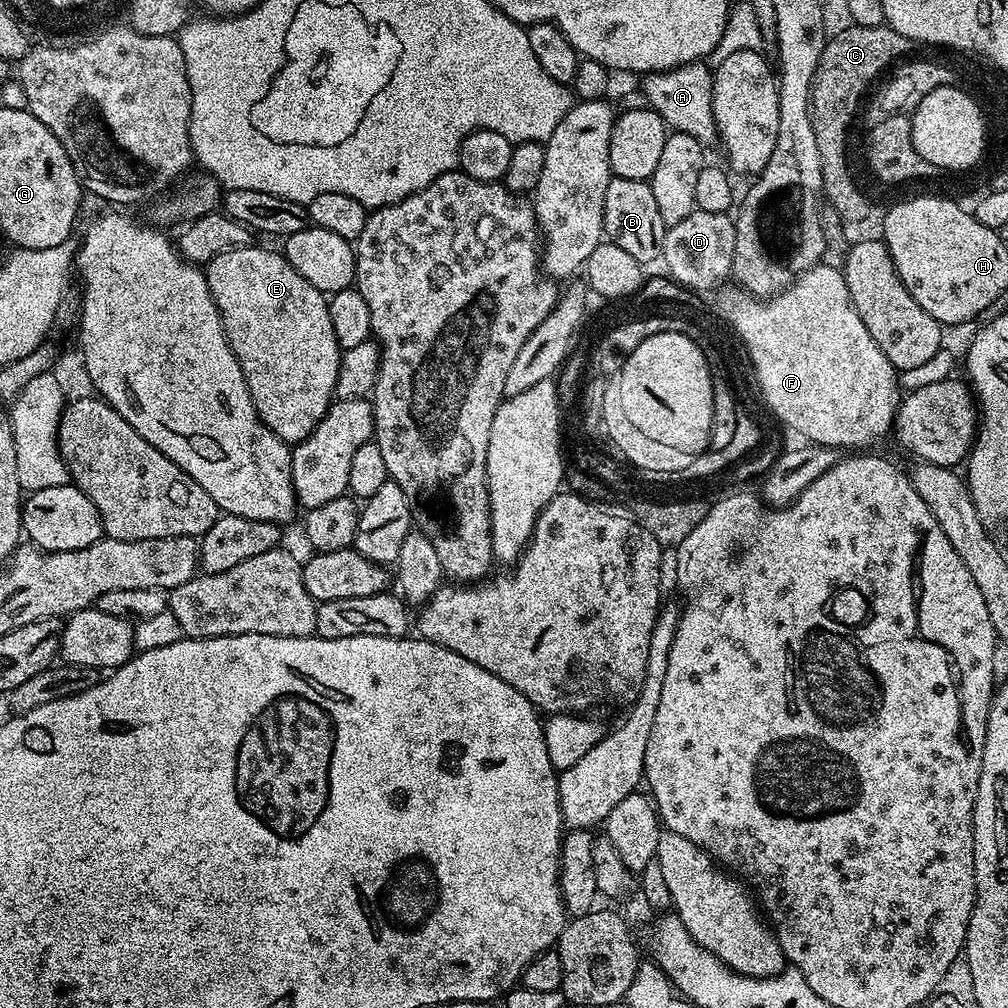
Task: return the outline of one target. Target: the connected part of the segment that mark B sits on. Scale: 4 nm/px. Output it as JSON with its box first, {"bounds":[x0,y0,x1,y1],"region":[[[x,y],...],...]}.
{"bounds":[604,176,665,262],"region":[[[613,176],[606,186],[604,202],[604,236],[607,243],[622,246],[622,250],[626,250],[626,254],[631,254],[635,260],[647,262],[660,256],[665,231],[651,183]]]}

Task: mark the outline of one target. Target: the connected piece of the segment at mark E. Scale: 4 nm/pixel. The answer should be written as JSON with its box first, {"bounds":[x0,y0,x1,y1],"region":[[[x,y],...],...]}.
{"bounds":[206,247,342,446],"region":[[[256,247],[231,248],[229,252],[218,254],[206,265],[206,275],[212,300],[220,311],[221,322],[224,323],[224,336],[228,339],[228,344],[234,350],[234,354],[242,366],[242,374],[246,378],[252,401],[262,418],[262,422],[285,444],[295,446],[297,442],[305,440],[311,434],[314,426],[318,426],[318,422],[326,415],[328,408],[334,402],[342,349],[334,334],[334,324],[330,322],[329,297],[314,286],[310,286],[310,282],[306,282],[306,278],[302,278],[302,274],[298,274],[298,270],[294,270],[294,266],[290,266],[290,262],[279,251],[271,252],[268,248]]]}

